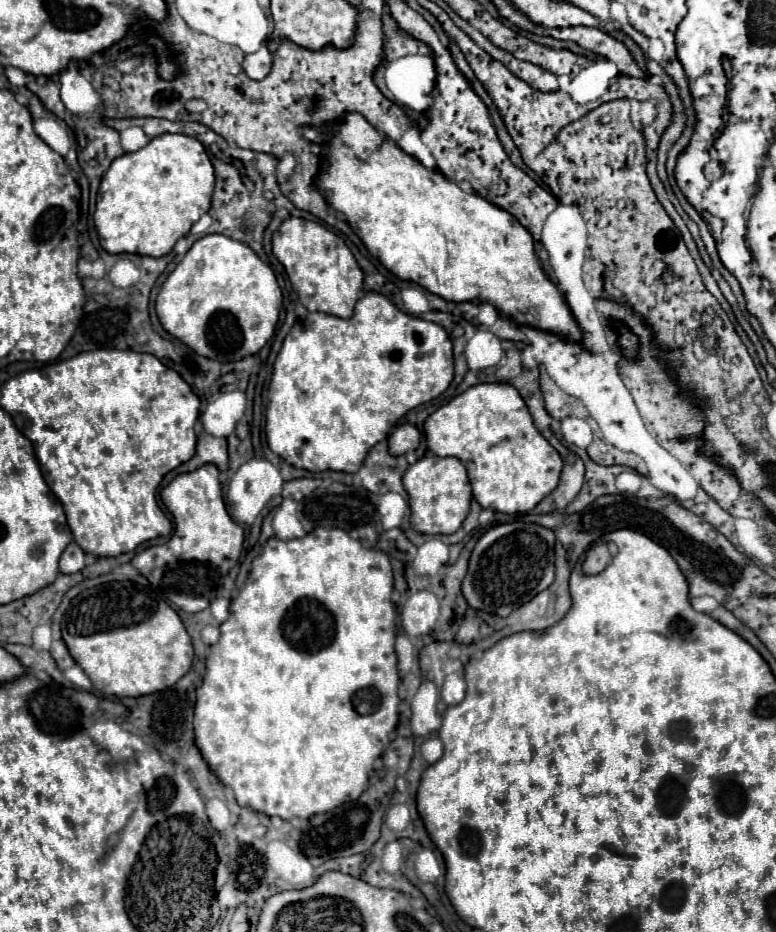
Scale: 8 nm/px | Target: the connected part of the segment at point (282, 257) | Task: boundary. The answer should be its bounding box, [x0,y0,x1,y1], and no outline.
[273,218,363,318]

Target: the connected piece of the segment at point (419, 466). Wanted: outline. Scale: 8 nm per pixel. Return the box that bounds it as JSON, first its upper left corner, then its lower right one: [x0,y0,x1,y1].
[403,454,471,534]

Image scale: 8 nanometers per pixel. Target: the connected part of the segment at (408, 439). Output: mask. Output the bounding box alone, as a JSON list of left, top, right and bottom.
[389,424,421,456]

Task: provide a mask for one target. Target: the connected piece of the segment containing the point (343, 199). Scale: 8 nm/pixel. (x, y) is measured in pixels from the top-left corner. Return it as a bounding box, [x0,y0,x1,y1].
[321,114,583,344]

